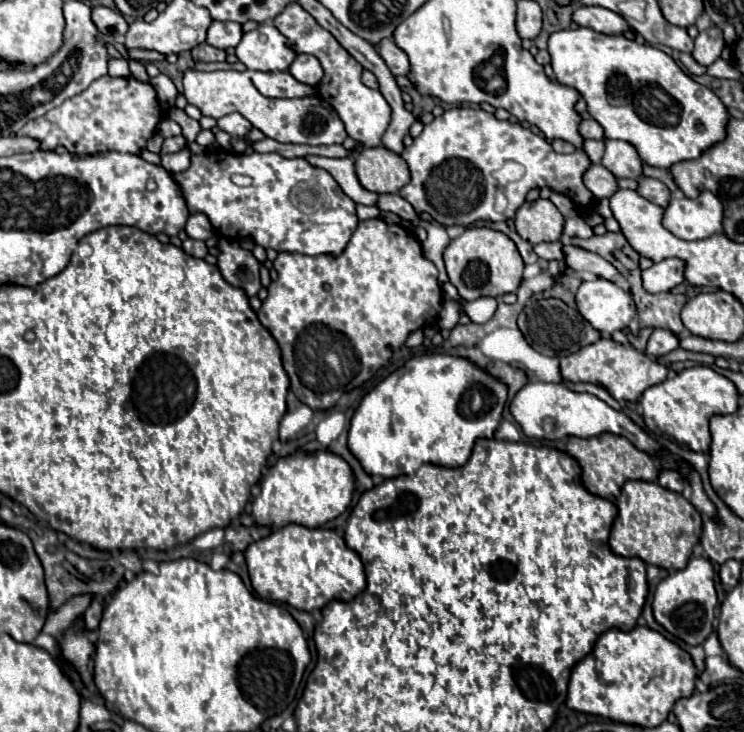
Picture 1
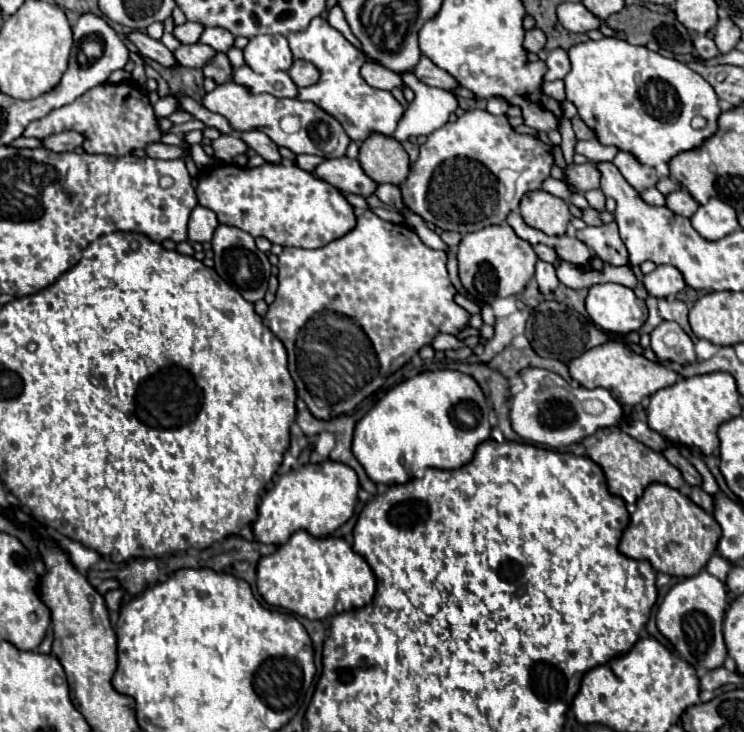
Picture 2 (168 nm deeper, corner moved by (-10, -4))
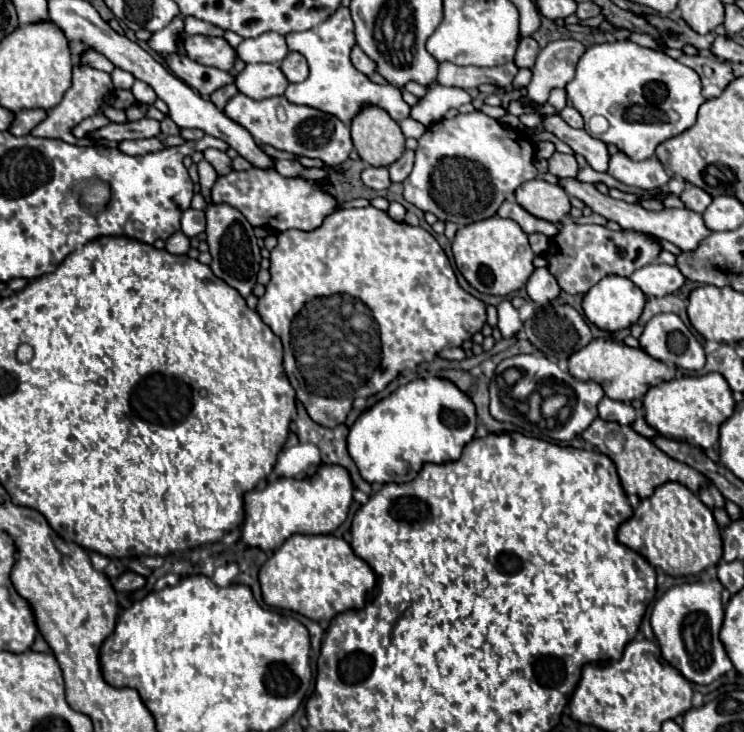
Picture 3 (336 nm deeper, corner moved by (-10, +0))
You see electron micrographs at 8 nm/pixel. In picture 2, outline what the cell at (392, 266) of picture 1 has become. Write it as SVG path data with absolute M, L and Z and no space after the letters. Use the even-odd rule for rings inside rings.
M370 210L358 212L356 226L354 230L350 230L350 234L344 234L342 238L336 238L334 242L318 250L294 246L284 248L278 260L280 284L276 290L276 300L268 306L263 322L282 340L284 348L288 350L288 368L292 380L296 382L298 398L306 402L308 410L318 420L330 420L340 414L352 412L364 398L376 392L390 374L394 374L398 368L410 362L422 346L430 346L436 334L458 334L464 328L468 328L470 314L454 302L456 288L452 286L446 272L446 252L428 248L418 238L418 234L410 230L406 224L384 222ZM322 310L352 318L370 340L370 348L364 348L364 334L358 334L358 330L350 334L346 334L344 330L332 330L336 342L332 338L332 342L326 340L324 344L324 338L320 338L320 356L298 356L298 332L306 326L306 322L312 316L316 316Z

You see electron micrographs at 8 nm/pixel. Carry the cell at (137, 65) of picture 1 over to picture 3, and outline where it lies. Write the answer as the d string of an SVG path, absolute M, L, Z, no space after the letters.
M138 103L137 105L129 107L128 109L125 110L127 120L129 122L132 122L145 117L145 114L149 107L150 105L144 103Z

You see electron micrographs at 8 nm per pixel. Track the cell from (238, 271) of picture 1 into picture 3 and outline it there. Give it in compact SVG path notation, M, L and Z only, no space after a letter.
M208 204L206 206L206 220L208 220L206 236L208 236L210 254L212 254L212 264L210 264L212 272L218 278L222 278L226 284L236 288L244 298L248 298L258 282L256 276L260 272L260 260L262 260L260 246L254 236L254 228L232 206Z

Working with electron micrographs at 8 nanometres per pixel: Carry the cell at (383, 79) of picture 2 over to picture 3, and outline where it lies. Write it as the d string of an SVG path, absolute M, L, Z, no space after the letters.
M354 46L354 50L352 50L352 64L356 66L356 70L360 70L366 76L376 72L376 62L372 58L368 58L366 54L362 54L362 50L358 46Z

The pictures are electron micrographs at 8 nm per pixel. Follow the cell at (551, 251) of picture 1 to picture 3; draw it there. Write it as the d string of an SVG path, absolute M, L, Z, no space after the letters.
M530 234L528 236L528 240L530 240L530 246L532 246L532 250L534 250L534 254L544 254L546 250L548 250L548 244L550 244L550 240L544 236L544 234Z

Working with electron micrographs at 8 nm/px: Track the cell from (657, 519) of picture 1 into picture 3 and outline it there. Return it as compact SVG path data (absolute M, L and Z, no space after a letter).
M666 482L658 486L652 496L644 498L632 518L618 528L618 540L670 576L698 574L708 566L718 564L722 558L720 528L712 516L712 510L678 482Z

